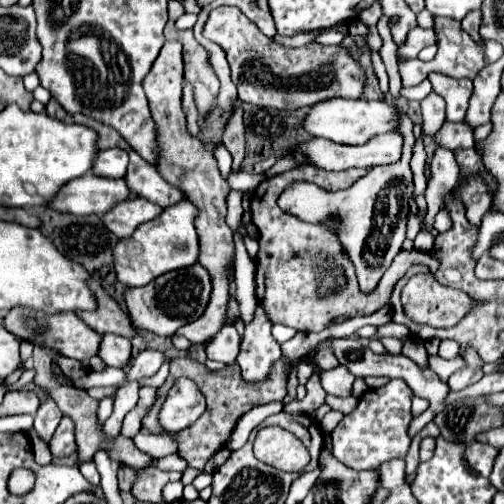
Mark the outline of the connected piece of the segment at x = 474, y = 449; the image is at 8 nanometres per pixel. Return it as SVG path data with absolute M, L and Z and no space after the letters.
M474 441L468 449L466 449L466 461L470 465L472 471L476 471L482 477L488 477L492 467L494 467L494 459L498 455L498 449L480 441Z

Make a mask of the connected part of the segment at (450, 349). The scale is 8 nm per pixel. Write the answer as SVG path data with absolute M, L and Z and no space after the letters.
M442 341L442 343L440 343L438 355L440 355L442 359L454 359L456 353L458 353L458 343L454 343L454 341Z

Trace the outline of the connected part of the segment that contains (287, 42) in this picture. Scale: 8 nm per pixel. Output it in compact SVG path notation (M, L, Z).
M306 33L306 34L299 34L292 37L280 36L276 34L274 36L274 40L279 44L283 45L284 47L300 47L310 42L313 42L319 33Z

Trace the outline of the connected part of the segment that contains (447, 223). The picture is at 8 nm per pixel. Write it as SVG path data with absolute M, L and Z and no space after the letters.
M442 207L440 211L438 211L438 215L436 215L436 221L434 221L434 229L438 229L440 233L444 233L444 231L448 231L452 227L452 219L450 219L450 213Z

